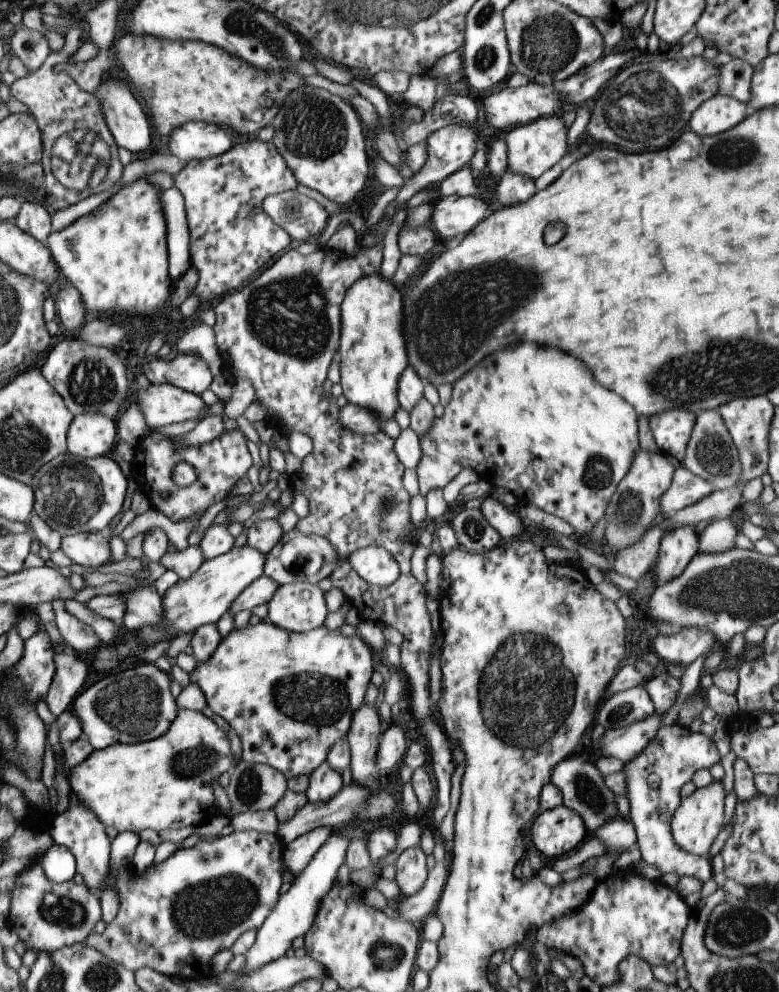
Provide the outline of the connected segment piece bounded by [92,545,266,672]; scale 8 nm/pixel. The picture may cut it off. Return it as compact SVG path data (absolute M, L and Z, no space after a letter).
M246 545L233 548L216 558L206 559L188 580L180 579L166 590L161 598L164 618L160 624L144 626L138 632L129 632L124 629L125 634L119 642L108 645L102 644L97 650L94 650L92 652L94 670L96 672L108 672L125 658L139 656L155 643L166 640L173 641L178 636L188 634L204 624L217 623L220 617L232 606L236 597L240 596L242 591L246 590L256 578L264 575L265 562L265 554L259 550L254 550L254 548L248 548Z

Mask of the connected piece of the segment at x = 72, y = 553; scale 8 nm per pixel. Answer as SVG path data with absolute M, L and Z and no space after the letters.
M100 531L96 533L76 532L73 535L63 536L61 549L72 563L93 569L110 562L112 558L109 538L103 536Z

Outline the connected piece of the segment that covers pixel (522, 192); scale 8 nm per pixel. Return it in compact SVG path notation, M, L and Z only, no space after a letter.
M505 172L500 179L500 183L496 188L493 202L498 201L502 206L516 206L522 202L528 202L529 198L534 196L536 188L532 178L520 176L520 174L512 174Z

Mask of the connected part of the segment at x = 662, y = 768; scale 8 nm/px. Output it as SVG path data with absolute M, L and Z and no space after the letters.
M675 723L660 727L645 750L623 764L626 797L630 803L632 824L637 834L636 847L639 848L644 862L656 866L662 874L676 872L679 876L694 876L702 883L714 876L711 860L686 852L674 842L671 820L682 802L682 786L690 782L697 770L710 768L718 762L719 752L714 740Z

